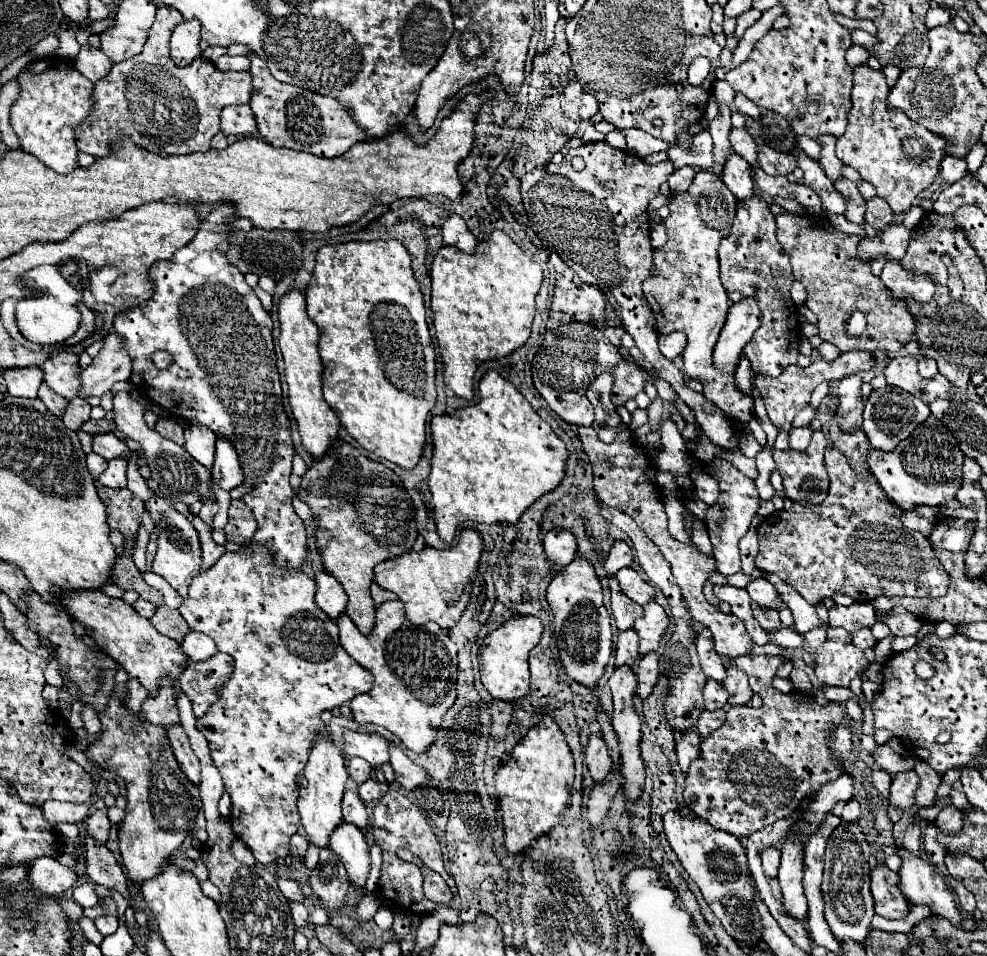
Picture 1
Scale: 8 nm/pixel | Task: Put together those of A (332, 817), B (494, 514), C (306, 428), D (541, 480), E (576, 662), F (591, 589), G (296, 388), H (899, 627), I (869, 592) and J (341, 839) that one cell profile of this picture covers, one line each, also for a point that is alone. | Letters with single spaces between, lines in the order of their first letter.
A
B D
C G
E F
H
I
J

